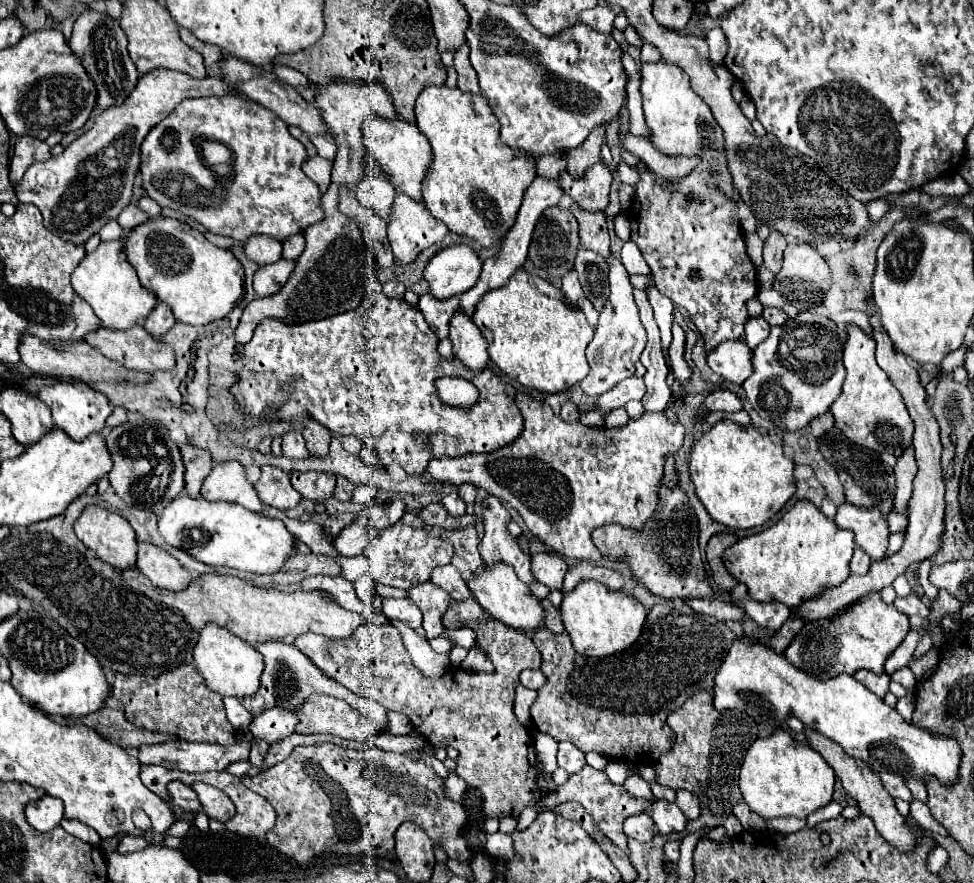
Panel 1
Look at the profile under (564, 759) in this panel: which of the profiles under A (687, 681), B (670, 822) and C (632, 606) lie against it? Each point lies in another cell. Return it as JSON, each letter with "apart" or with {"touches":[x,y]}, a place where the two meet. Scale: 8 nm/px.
{"A":{"touches":[573,745]},"B":"apart","C":"apart"}

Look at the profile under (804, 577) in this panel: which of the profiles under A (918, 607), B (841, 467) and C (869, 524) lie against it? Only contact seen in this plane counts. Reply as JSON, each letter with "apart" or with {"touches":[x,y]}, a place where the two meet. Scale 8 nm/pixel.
{"A":"apart","B":"apart","C":{"touches":[846,529]}}

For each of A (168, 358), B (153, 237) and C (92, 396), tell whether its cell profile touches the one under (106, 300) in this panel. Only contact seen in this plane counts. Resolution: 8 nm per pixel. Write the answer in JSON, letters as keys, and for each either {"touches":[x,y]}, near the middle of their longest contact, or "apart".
{"A":{"touches":[122,329]},"B":{"touches":[137,272]},"C":"apart"}

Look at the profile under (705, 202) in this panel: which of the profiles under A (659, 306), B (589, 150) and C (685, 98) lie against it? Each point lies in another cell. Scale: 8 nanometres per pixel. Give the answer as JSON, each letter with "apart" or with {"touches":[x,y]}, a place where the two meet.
{"A":{"touches":[663,294]},"B":"apart","C":{"touches":[711,170]}}

